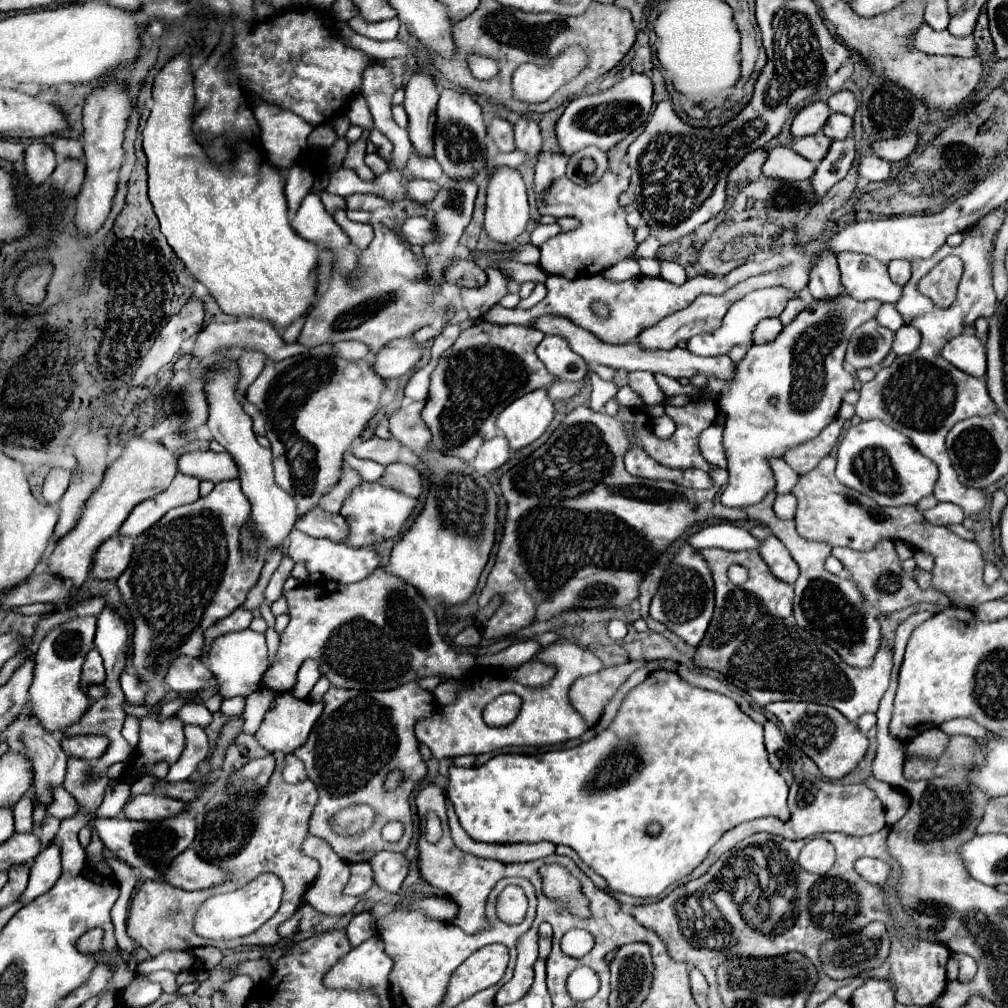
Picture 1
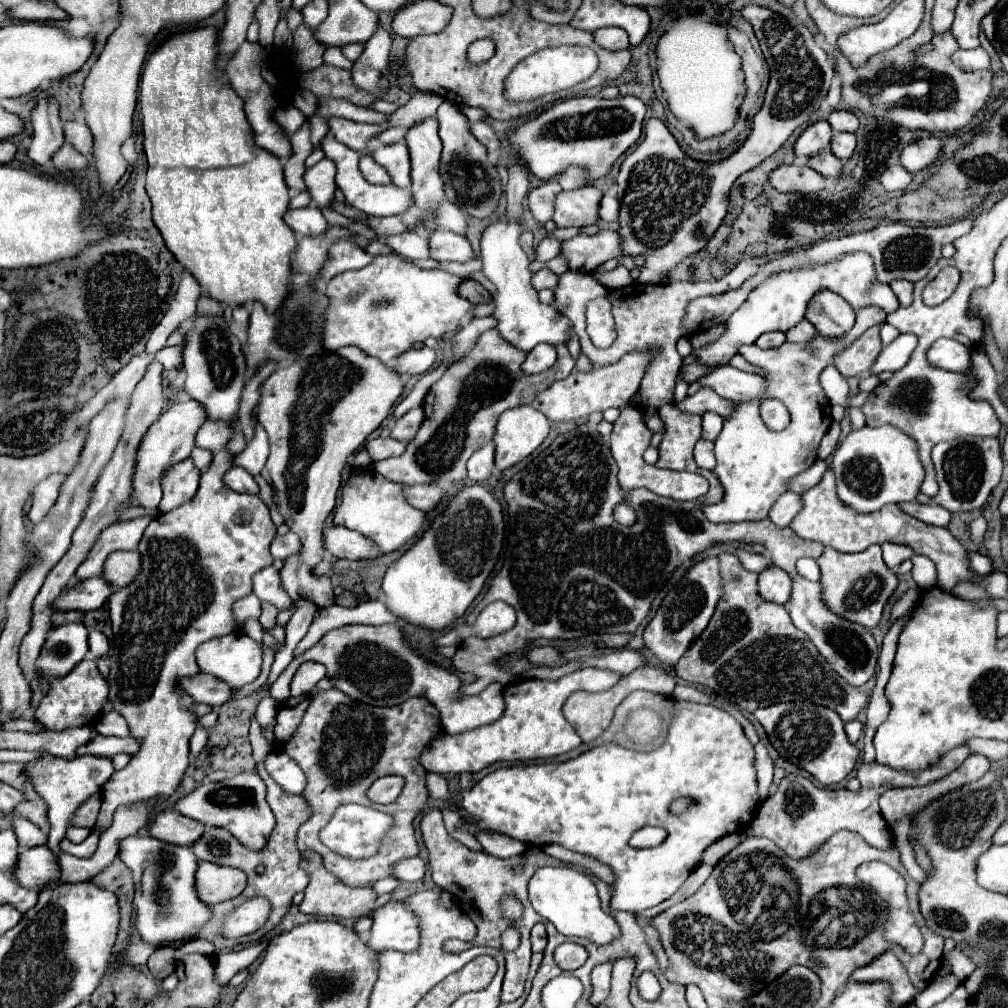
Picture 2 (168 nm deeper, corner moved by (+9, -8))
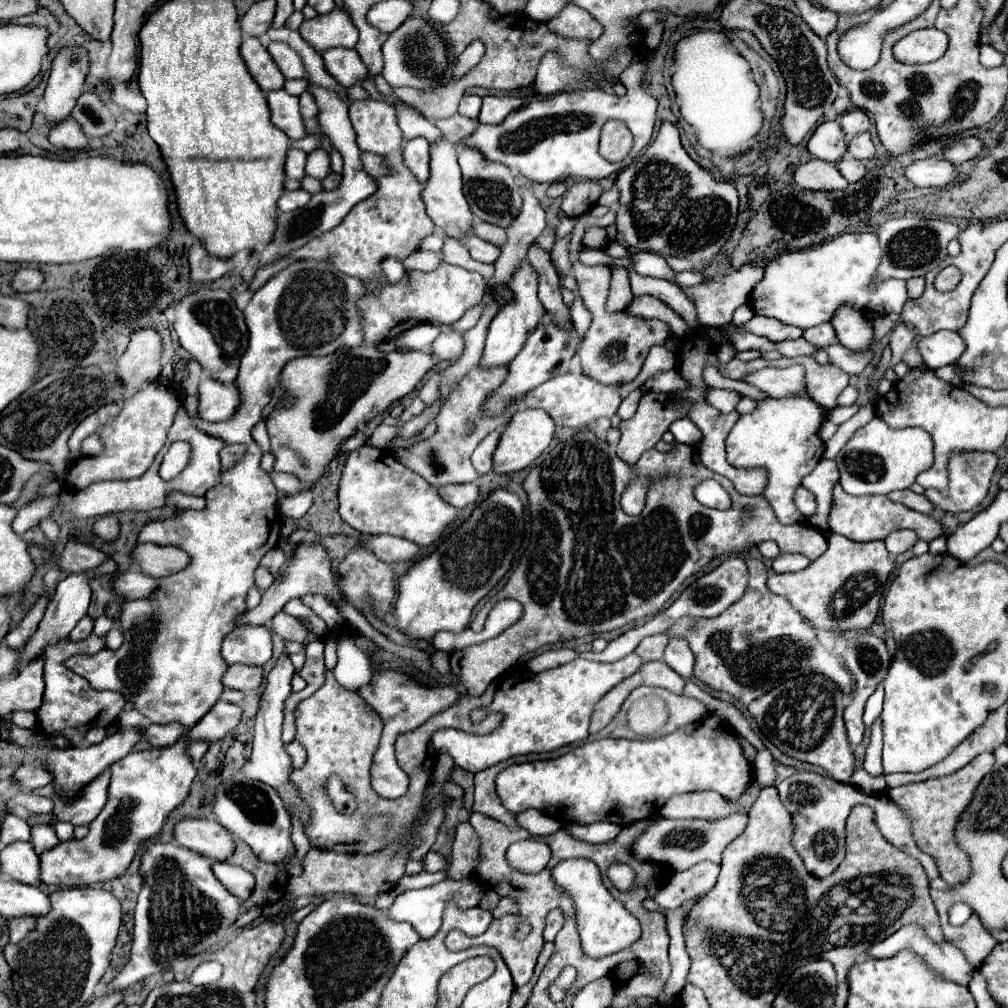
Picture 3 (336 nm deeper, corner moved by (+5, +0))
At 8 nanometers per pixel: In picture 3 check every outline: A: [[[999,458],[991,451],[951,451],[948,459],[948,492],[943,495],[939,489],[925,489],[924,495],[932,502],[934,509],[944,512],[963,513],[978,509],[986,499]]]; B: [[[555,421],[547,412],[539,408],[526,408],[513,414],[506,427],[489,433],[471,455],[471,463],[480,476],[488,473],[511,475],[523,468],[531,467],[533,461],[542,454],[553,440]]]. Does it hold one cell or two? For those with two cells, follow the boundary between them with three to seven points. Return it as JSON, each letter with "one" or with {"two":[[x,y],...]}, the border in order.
{"A":"one","B":{"two":[[504,427],[492,452],[493,471]]}}

